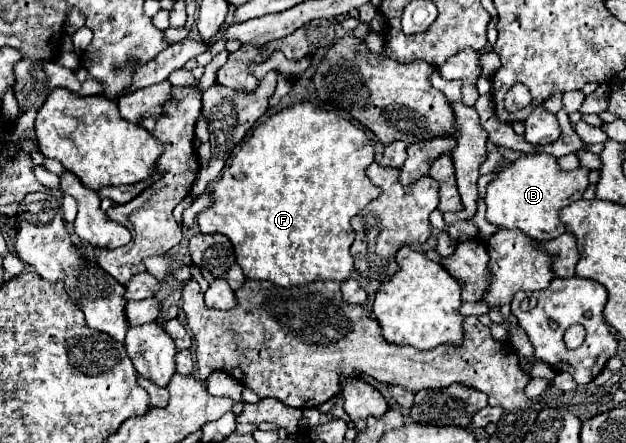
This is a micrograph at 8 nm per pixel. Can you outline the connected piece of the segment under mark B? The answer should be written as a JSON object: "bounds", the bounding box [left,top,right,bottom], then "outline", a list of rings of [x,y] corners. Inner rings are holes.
{"bounds":[486,164,588,242],"outline":[[[510,164],[500,170],[486,188],[486,220],[494,226],[520,230],[528,238],[546,242],[566,232],[558,218],[558,210],[578,198],[588,188],[588,170],[576,168],[564,172],[558,164]]]}

